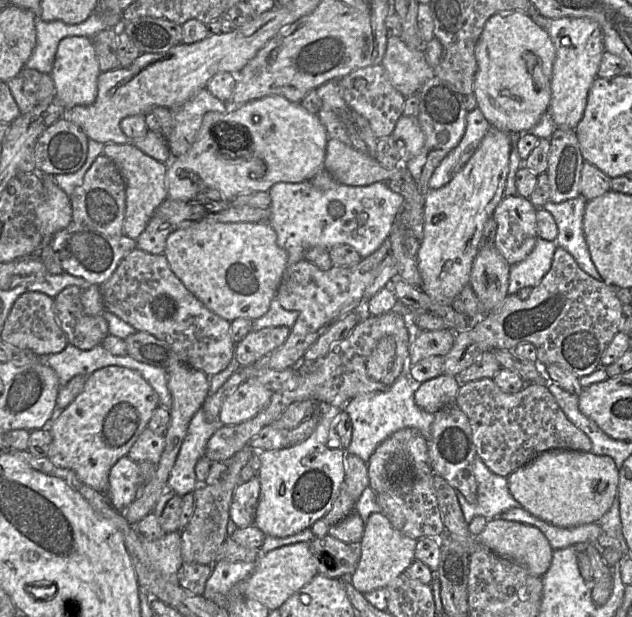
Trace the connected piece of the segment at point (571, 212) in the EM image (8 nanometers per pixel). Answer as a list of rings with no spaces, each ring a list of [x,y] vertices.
[[[579,196],[561,203],[548,201],[542,209],[549,212],[558,228],[555,240],[557,247],[562,247],[572,255],[578,266],[593,279],[602,281],[592,262],[583,232],[583,217],[586,200]]]

